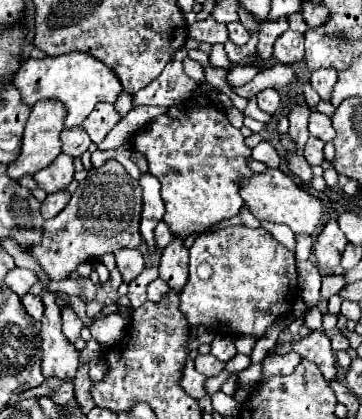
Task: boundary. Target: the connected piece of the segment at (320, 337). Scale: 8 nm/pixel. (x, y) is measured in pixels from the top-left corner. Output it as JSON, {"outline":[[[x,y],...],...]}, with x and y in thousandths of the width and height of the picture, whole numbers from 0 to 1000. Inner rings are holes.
{"outline":[[[862,788],[845,807],[829,807],[812,821],[762,823],[743,842],[787,845],[804,835],[867,864],[890,883],[901,907],[928,902],[928,850],[917,845],[912,807],[895,788]]]}

